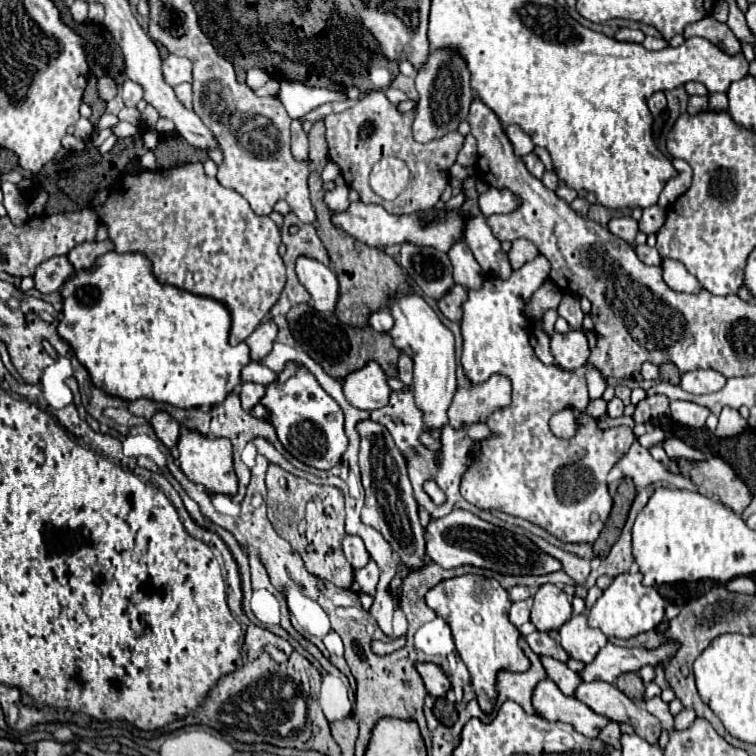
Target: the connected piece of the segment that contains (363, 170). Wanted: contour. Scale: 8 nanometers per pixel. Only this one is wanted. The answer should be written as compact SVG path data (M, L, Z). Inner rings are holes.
M369 92L351 108L339 114L329 114L325 118L329 158L341 168L341 174L347 186L359 192L361 202L379 204L387 208L387 212L395 212L395 216L421 212L421 210L433 208L439 202L439 196L447 186L447 170L455 162L455 156L463 146L463 136L459 132L449 132L439 140L433 140L429 144L419 144L411 136L411 122L413 122L413 116L401 114L397 106L393 106L385 98L383 92ZM383 156L397 156L411 170L409 186L403 190L401 196L395 198L395 202L381 200L369 186L369 170Z

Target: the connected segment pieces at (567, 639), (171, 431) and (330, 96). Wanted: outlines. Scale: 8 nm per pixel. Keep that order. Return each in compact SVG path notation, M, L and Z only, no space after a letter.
M573 614L559 630L559 644L571 658L589 664L607 644L607 636L599 628L591 628L583 614Z
M157 412L157 414L153 416L153 420L151 420L151 426L153 426L157 438L159 438L169 450L177 446L179 436L181 436L181 424L179 424L175 418L171 418L167 412Z
M283 82L279 98L293 118L305 116L311 110L335 100L347 100L345 90L310 87L301 82Z

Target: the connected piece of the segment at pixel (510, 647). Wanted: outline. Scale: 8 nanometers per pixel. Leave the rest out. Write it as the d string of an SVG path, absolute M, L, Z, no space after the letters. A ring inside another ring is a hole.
M463 574L449 580L441 580L435 588L427 592L425 600L429 608L433 608L435 614L441 616L451 626L457 654L461 656L471 674L471 684L475 688L479 706L485 712L491 712L493 702L497 698L495 672L501 668L513 672L525 672L529 668L529 660L525 658L525 654L517 644L521 634L507 618L511 608L507 590L495 578L485 578L479 574Z

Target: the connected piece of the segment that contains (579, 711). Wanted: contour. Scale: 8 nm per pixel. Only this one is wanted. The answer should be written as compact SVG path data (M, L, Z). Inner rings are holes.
M541 680L535 690L531 704L535 712L547 720L559 720L571 724L579 734L587 738L597 738L599 730L609 722L609 718L595 714L575 696L565 696L553 680Z

